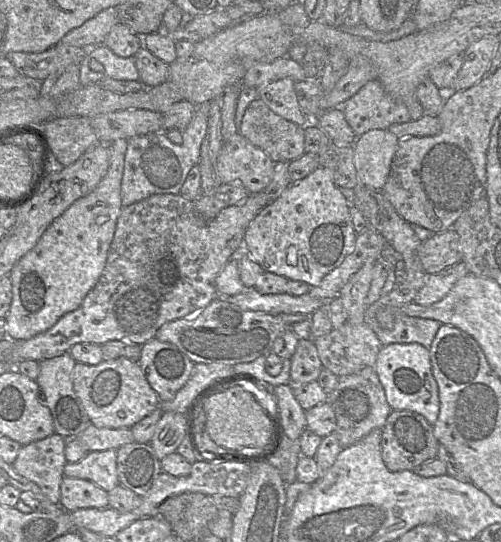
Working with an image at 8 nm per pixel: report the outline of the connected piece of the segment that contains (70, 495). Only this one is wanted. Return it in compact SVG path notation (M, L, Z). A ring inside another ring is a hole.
M64 476L60 485L59 505L66 511L108 507L108 492L85 479Z

